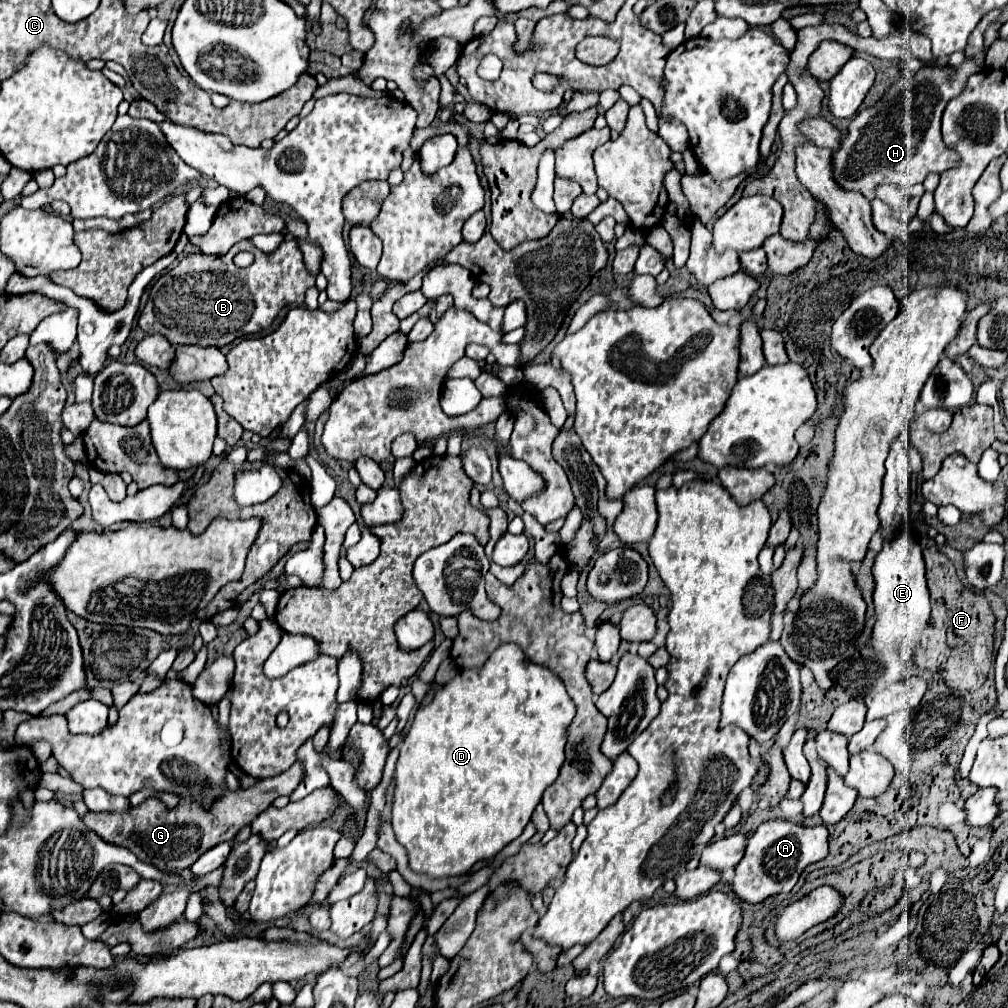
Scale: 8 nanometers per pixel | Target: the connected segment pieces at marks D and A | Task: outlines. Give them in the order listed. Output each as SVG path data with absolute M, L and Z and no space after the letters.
M518 644L500 646L494 654L490 654L488 662L480 670L462 670L458 672L446 686L438 688L434 700L420 708L414 716L412 728L406 740L400 746L400 758L396 762L396 784L394 784L394 800L392 800L392 828L396 832L398 842L408 852L408 864L414 872L426 874L430 878L444 878L444 876L460 876L466 874L478 860L486 860L496 856L506 844L516 840L526 824L538 802L542 800L544 790L556 782L560 766L564 762L564 744L566 744L566 726L572 722L576 714L576 704L570 698L566 686L562 684L556 674L546 670L540 664L528 662L524 650Z
M772 820L764 822L750 838L742 862L734 870L732 890L748 904L758 904L768 896L790 892L798 882L798 876L808 864L820 862L828 856L828 830L826 826L798 826L792 822Z

